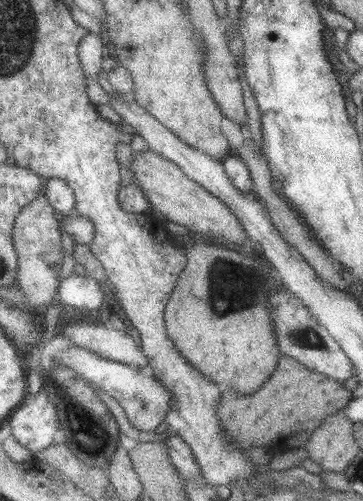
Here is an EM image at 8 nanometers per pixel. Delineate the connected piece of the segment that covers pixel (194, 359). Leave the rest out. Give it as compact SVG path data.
M192 235L188 237L183 244L185 256L188 263L185 265L185 271L181 273L180 279L177 281L177 288L173 291L172 299L169 300L168 307L165 308L165 325L168 327L169 338L177 346L177 350L181 352L190 365L198 368L199 372L207 377L210 381L220 385L221 387L231 387L238 395L250 395L258 391L272 375L276 369L277 361L282 357L279 350L279 344L276 341L271 315L269 314L269 297L272 291L280 291L286 289L277 271L260 255L250 254L249 251L243 251L232 246L220 247L210 243L203 243L200 237Z

